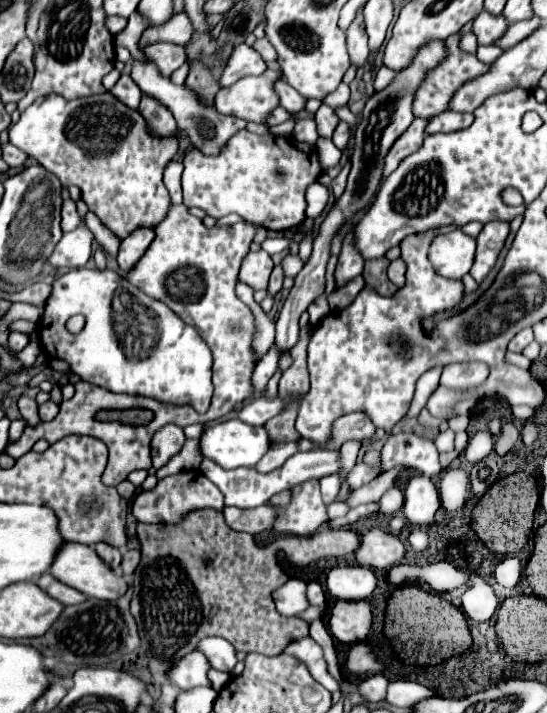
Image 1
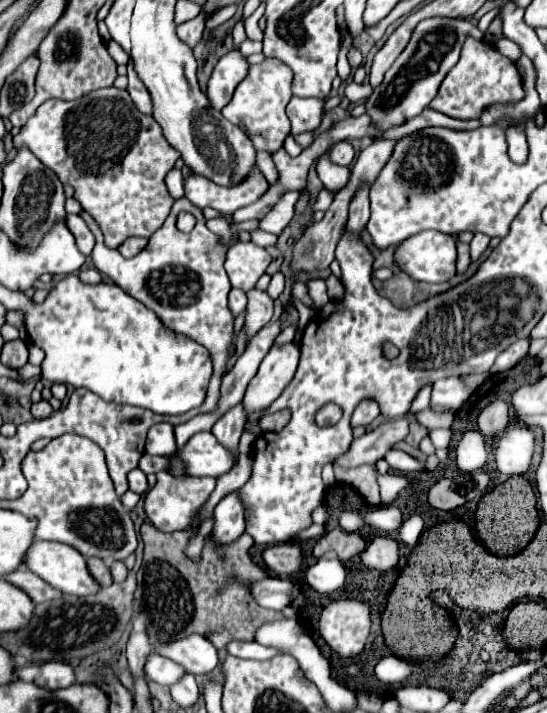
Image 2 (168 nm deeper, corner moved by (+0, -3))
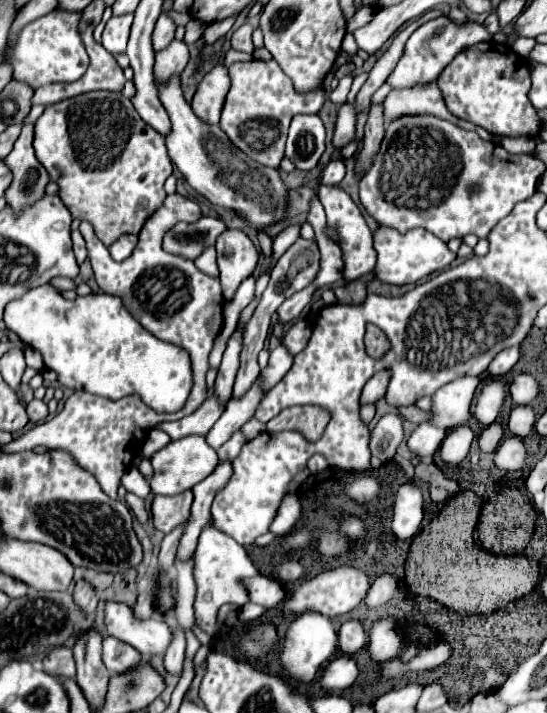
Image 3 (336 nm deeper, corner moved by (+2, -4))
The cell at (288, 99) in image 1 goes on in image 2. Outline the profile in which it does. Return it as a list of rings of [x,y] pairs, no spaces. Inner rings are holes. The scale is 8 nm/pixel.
[[[294,96],[286,108],[286,114],[292,122],[292,136],[318,130],[322,122],[322,114],[324,114],[322,108],[324,108],[324,102],[318,98],[296,98]]]

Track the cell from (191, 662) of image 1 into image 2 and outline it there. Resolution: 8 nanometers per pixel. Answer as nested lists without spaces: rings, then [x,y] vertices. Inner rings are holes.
[[[148,654],[144,674],[158,684],[172,686],[174,682],[178,682],[184,676],[184,668],[172,660],[168,660],[168,658],[158,656],[158,654]]]

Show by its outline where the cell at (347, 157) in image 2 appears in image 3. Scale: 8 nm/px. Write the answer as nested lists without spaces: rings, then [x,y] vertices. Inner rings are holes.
[[[330,159],[326,171],[324,171],[324,177],[322,177],[322,183],[326,185],[334,185],[334,183],[340,183],[346,175],[346,165],[342,159]]]

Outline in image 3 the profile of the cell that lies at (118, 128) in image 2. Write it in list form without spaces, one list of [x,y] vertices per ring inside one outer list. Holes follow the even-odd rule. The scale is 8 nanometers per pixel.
[[[90,91],[56,105],[48,105],[34,123],[34,151],[38,161],[50,173],[50,181],[60,179],[60,199],[70,209],[72,217],[90,221],[100,241],[110,247],[124,233],[138,235],[148,217],[164,203],[164,181],[172,173],[172,163],[166,153],[164,137],[146,125],[134,111],[130,99],[112,91]]]

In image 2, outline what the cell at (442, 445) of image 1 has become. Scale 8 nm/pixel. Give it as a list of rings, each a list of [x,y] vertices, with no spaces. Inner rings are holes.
[[[430,430],[428,438],[434,442],[436,448],[448,448],[450,444],[450,430]]]

